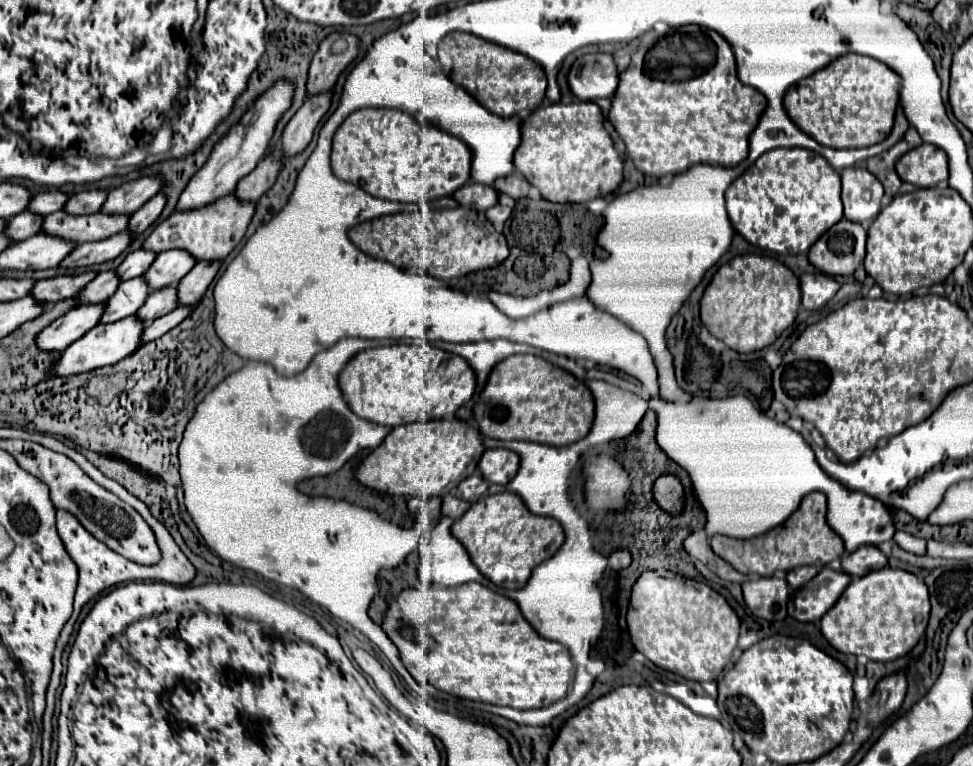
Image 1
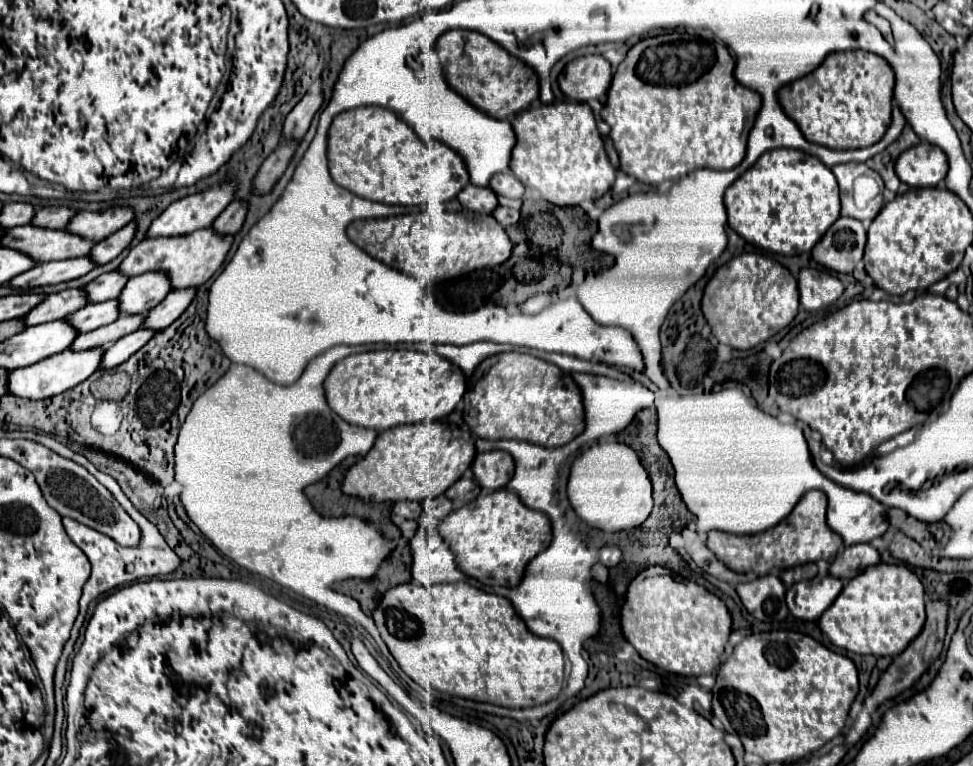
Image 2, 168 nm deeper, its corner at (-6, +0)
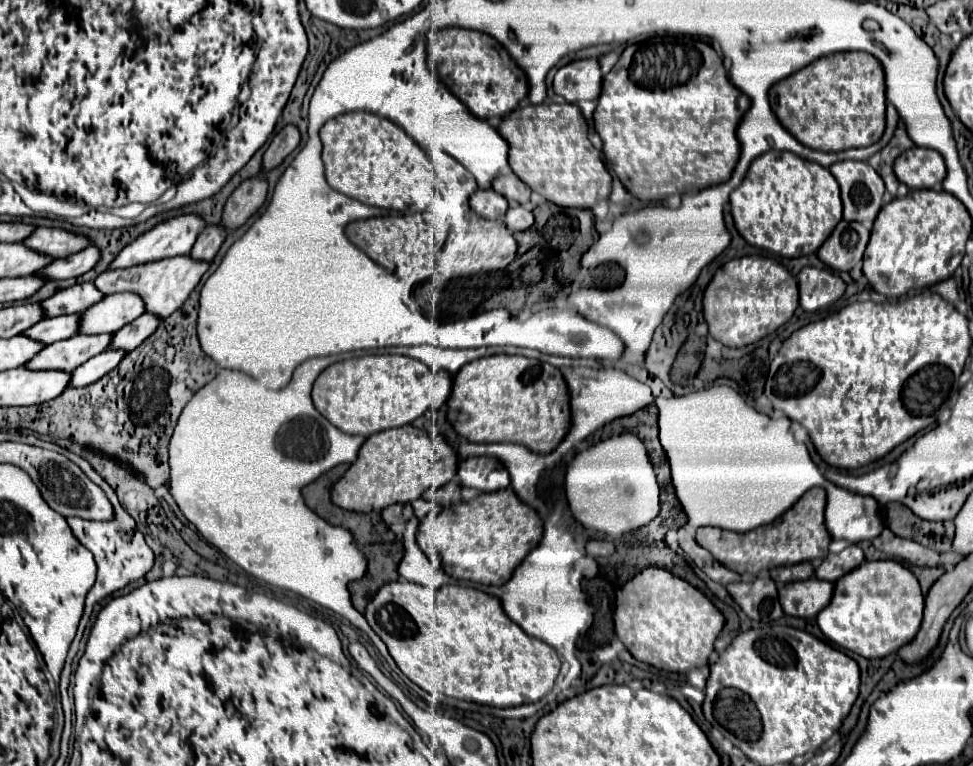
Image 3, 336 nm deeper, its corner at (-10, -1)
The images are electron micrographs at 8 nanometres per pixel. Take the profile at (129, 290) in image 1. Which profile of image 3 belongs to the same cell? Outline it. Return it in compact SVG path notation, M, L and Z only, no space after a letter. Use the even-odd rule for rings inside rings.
M61 315L57 319L43 319L41 323L35 323L29 327L29 331L23 331L29 339L37 339L39 343L55 343L61 339L69 339L69 335L77 335L77 321L79 315Z

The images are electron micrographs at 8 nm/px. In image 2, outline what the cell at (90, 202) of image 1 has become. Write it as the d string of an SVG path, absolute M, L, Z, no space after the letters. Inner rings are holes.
M45 206L45 208L37 210L31 224L43 226L43 228L65 228L69 218L73 218L75 214L77 214L77 210L69 208L69 206Z

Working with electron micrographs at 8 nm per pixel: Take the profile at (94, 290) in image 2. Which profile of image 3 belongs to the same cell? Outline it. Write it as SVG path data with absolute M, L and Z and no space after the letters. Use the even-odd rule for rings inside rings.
M81 283L69 289L57 291L53 297L41 301L39 305L45 317L57 317L57 315L81 313L101 299L103 299L103 293L93 283Z

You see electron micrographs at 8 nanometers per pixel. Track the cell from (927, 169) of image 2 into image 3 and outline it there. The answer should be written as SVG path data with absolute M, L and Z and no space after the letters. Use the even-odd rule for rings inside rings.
M911 147L895 163L895 175L909 189L937 189L945 179L947 167L943 157L933 149Z

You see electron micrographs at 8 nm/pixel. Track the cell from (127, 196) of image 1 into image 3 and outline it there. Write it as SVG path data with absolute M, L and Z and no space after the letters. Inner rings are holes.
M45 227L35 229L29 235L29 239L23 239L21 243L25 243L25 247L29 247L31 251L41 251L41 255L49 255L53 259L73 255L89 245L85 237L67 233L65 229L45 229Z

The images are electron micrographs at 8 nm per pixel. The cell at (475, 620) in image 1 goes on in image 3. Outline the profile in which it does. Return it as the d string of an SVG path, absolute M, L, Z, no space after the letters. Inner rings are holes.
M393 581L383 585L367 603L365 619L387 645L397 667L429 693L443 693L491 707L515 707L545 697L559 675L561 661L553 647L525 635L523 629L503 613L501 603L493 595L477 589L443 585L439 591L433 591L417 583Z

